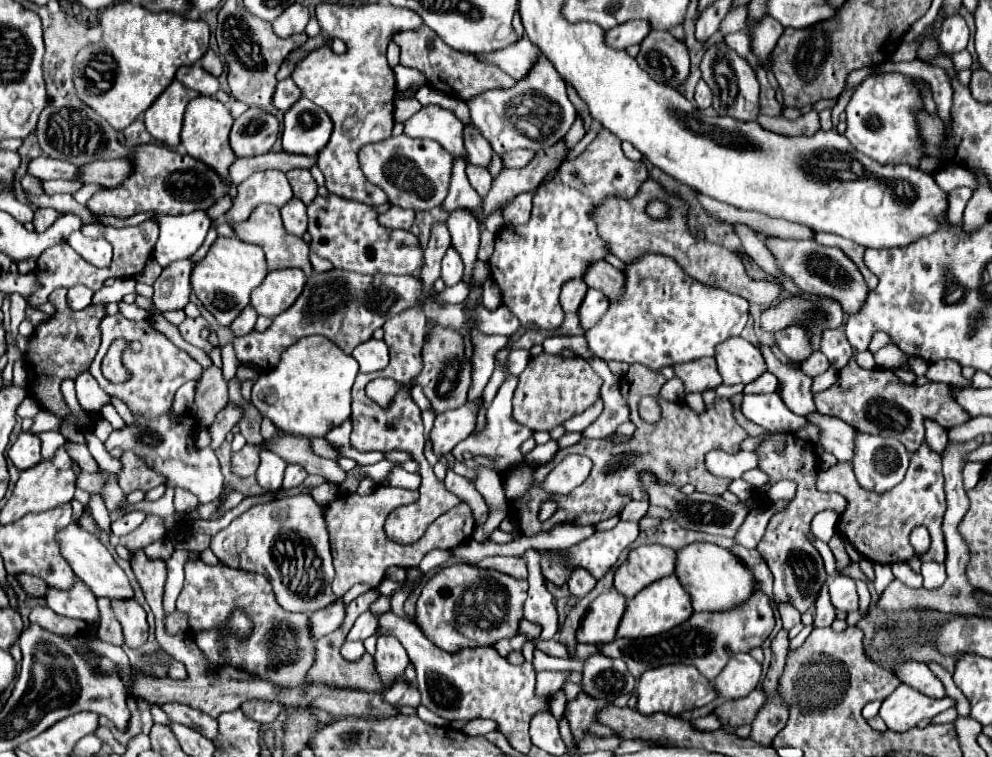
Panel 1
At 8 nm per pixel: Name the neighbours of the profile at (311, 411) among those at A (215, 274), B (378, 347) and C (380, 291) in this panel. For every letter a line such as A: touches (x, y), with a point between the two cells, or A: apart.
A: apart
B: touches (357, 362)
C: touches (304, 337)

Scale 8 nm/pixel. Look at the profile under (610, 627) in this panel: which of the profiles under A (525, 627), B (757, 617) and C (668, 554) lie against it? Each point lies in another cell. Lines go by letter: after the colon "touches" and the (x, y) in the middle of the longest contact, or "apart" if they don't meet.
A: apart
B: touches (606, 641)
C: touches (619, 592)

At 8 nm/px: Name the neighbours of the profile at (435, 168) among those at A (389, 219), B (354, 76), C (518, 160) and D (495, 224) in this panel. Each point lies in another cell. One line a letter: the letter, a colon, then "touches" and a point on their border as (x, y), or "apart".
A: touches (404, 208)
B: touches (365, 174)
C: apart
D: apart

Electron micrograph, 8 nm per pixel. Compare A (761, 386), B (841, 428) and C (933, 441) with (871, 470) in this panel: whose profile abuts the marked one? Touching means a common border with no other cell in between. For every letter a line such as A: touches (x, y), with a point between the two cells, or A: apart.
A: apart
B: touches (854, 446)
C: apart

